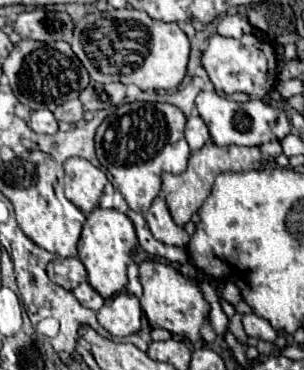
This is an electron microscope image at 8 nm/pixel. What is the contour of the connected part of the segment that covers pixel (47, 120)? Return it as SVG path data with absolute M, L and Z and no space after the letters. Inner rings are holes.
M36 110L32 112L30 128L38 134L54 134L58 132L58 122L50 110Z

